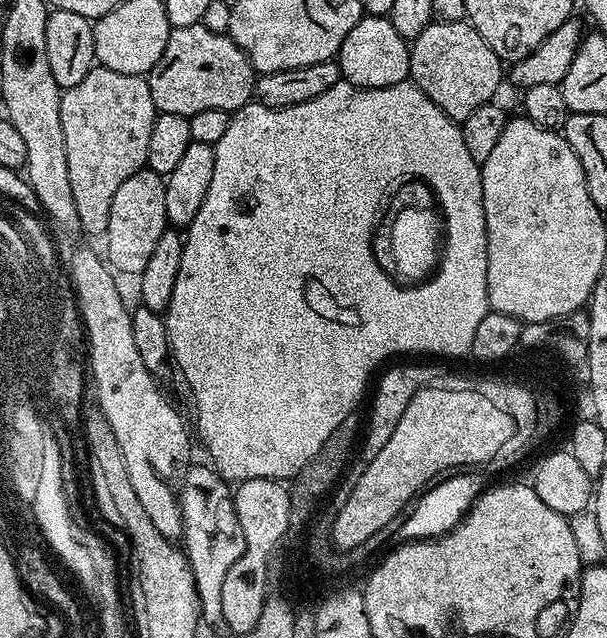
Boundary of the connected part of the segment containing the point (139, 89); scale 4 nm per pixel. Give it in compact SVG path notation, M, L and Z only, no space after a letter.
M95 65L93 70L72 88L63 90L60 104L60 124L64 124L64 148L68 152L68 181L72 183L72 200L76 200L78 226L86 234L105 235L112 199L120 184L146 166L148 139L156 117L150 83L143 75L112 72Z

